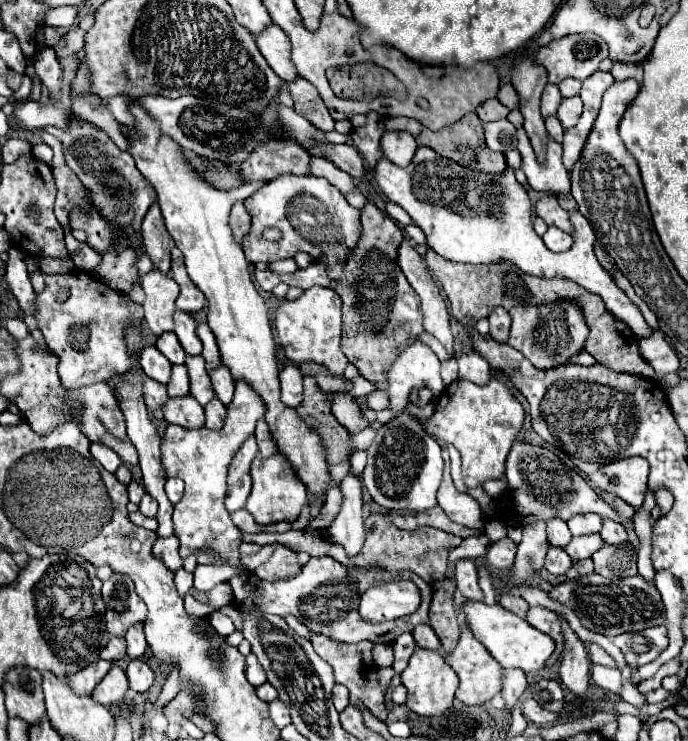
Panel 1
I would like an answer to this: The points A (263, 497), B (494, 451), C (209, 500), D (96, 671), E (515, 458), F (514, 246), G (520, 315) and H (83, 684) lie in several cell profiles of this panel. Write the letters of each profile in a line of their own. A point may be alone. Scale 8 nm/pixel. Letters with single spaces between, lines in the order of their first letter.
A
B
C
D H
E
F
G

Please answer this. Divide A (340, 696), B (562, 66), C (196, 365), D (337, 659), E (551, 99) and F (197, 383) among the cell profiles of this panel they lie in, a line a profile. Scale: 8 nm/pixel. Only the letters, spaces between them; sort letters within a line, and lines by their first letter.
A
B
C F
D
E

